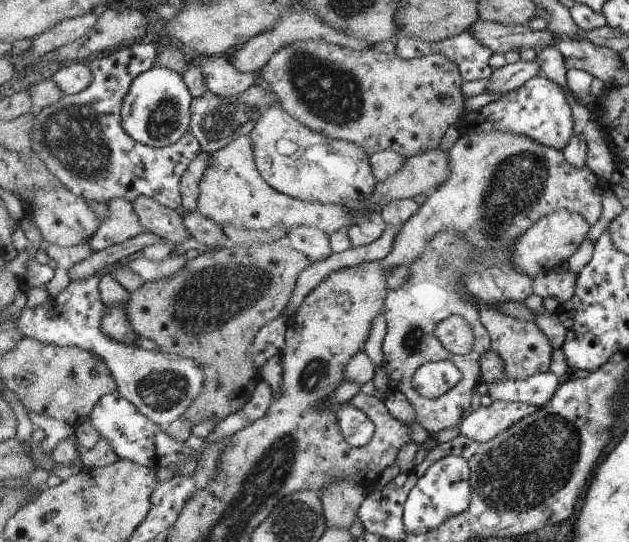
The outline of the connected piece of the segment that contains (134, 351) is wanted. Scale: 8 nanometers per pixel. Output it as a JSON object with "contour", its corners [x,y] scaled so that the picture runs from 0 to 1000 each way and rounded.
{"contour":[[[156,506],[141,513],[113,517],[100,539],[86,548],[79,546],[75,557],[56,568],[40,566],[27,589],[29,607],[41,624],[54,624],[65,631],[102,640],[124,638],[149,649],[153,655],[164,659],[172,677],[180,685],[194,732],[203,736],[226,766],[256,786],[286,773],[293,758],[304,749],[304,740],[320,723],[324,699],[320,675],[302,661],[231,646],[219,640],[219,637],[189,631],[184,624],[172,618],[164,605],[172,566],[161,539],[162,520],[164,509]]]}

